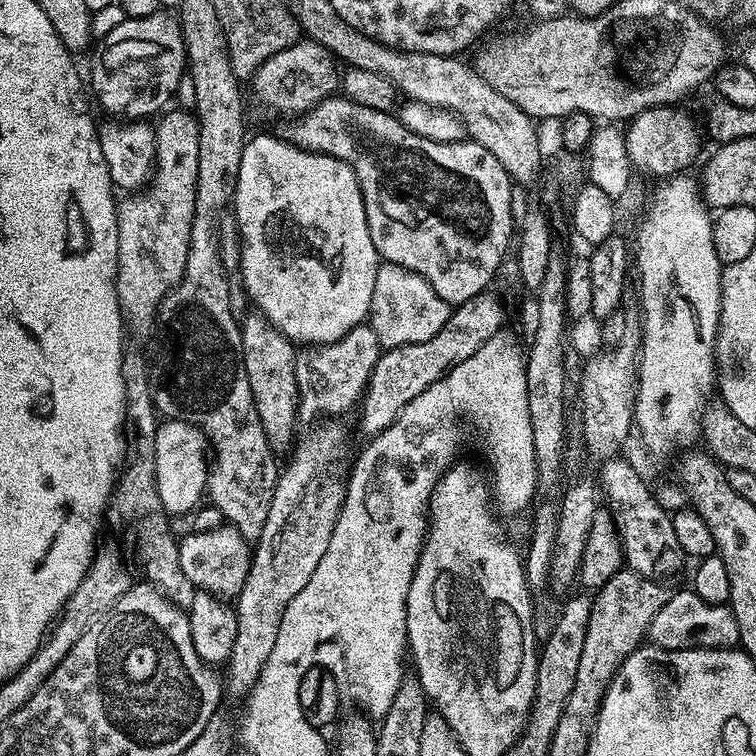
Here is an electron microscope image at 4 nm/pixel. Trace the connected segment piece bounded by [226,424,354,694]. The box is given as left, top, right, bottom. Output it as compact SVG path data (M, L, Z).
M320 424L303 436L304 433L295 441L288 469L279 473L274 498L270 502L270 514L266 514L266 526L262 526L262 534L254 542L252 565L246 574L246 582L240 595L234 600L238 638L234 638L234 650L226 665L226 684L240 694L247 693L258 678L262 666L266 664L266 658L270 658L270 650L274 650L274 642L278 638L286 606L294 602L294 597L302 591L302 586L310 582L310 574L318 570L318 562L322 562L326 546L330 546L334 526L338 522L348 493L348 478L354 463L354 451L352 452L352 444L348 441L347 430L340 424Z

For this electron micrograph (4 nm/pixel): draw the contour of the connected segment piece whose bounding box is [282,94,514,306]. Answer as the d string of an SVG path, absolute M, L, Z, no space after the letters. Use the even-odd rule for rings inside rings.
M333 94L309 108L307 112L297 115L293 124L288 124L282 131L283 139L293 143L297 148L304 148L308 152L321 152L324 156L333 156L342 162L346 162L354 170L358 178L358 186L362 190L362 198L366 206L366 222L370 226L370 238L374 242L376 252L381 261L397 264L430 282L434 286L434 294L442 298L450 306L465 304L470 298L477 296L479 292L485 291L488 284L496 276L496 271L500 268L500 263L504 260L504 255L509 255L510 245L514 240L514 216L512 220L512 188L514 181L509 176L502 162L486 150L486 146L477 144L471 138L461 138L451 140L451 142L434 142L430 138L424 138L414 130L410 130L402 121L392 112L383 112L382 110L370 110L370 106L362 106L354 100L348 99L344 94Z

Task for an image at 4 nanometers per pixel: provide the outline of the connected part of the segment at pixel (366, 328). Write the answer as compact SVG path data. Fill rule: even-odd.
M359 324L350 334L338 342L312 346L303 353L296 365L296 377L301 397L312 396L312 404L324 412L344 412L359 401L368 386L368 379L381 354L380 343L374 330L367 324Z

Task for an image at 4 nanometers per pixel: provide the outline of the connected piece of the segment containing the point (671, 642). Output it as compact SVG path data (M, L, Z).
M691 590L685 592L673 591L669 595L666 606L654 614L654 622L650 622L650 630L647 639L657 648L666 650L682 650L683 648L735 648L740 643L740 631L738 622L734 618L731 607L728 604L711 604L702 602L698 594Z

